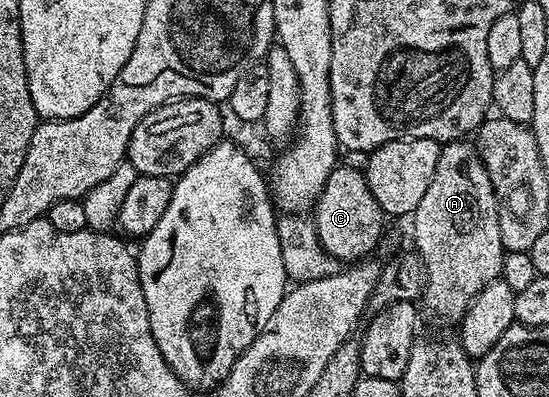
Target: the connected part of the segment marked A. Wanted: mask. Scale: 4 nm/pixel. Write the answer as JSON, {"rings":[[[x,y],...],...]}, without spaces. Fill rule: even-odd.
{"rings":[[[453,141],[440,148],[438,166],[426,189],[422,201],[418,201],[410,216],[412,235],[416,238],[415,254],[424,273],[422,307],[444,323],[459,324],[478,292],[493,279],[500,278],[502,261],[506,254],[502,245],[502,229],[498,225],[498,201],[486,165],[480,160],[480,152],[468,141]]]}

